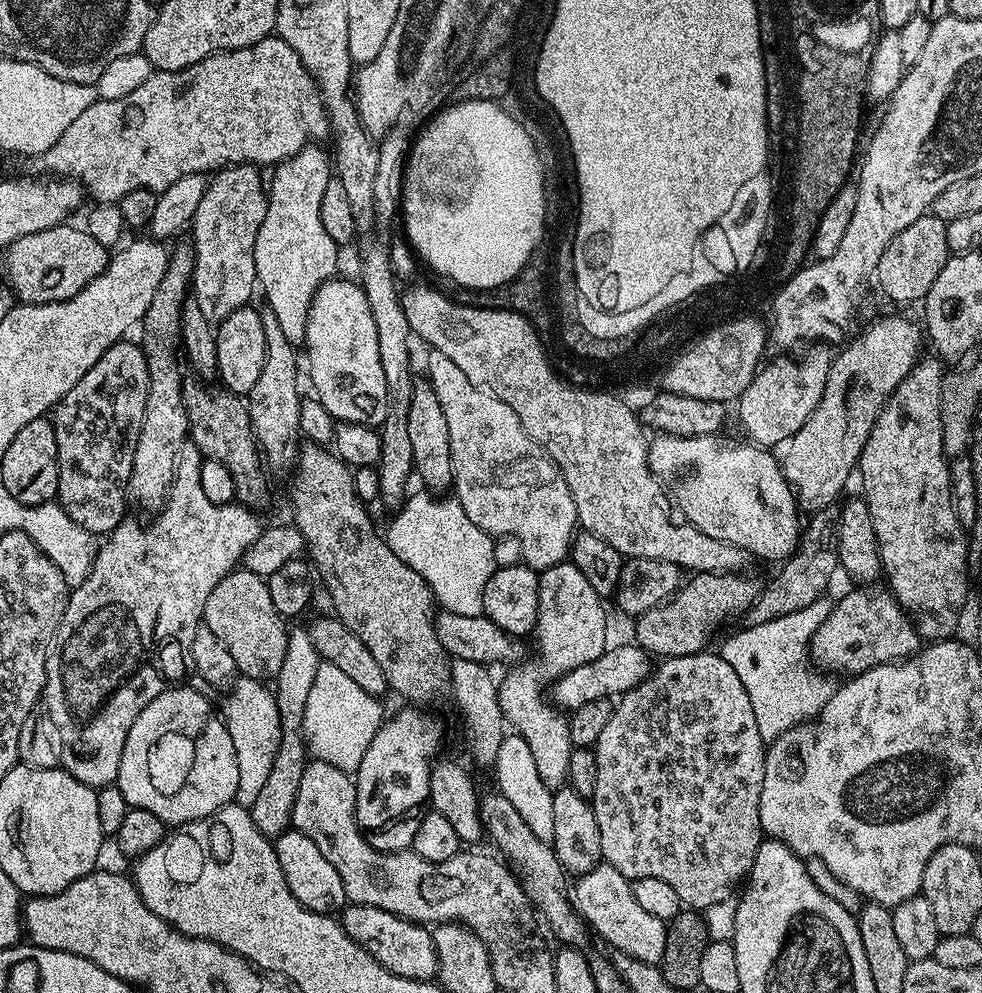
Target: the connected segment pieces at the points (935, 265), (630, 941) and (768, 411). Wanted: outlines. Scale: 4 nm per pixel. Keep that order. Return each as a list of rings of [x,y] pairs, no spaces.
[[[925,214],[918,218],[918,222],[910,222],[910,226],[906,226],[906,230],[894,237],[886,250],[882,250],[882,258],[878,258],[874,273],[875,283],[880,283],[881,290],[896,304],[923,301],[930,286],[934,286],[934,278],[938,278],[942,266],[946,266],[949,255],[947,223]]]
[[[600,863],[585,876],[579,877],[574,884],[574,903],[576,911],[584,917],[585,924],[608,944],[613,944],[616,952],[625,952],[647,964],[659,965],[666,948],[669,925],[654,918],[634,898],[632,885],[614,866]]]
[[[816,342],[804,350],[797,360],[791,360],[788,357],[791,355],[780,354],[777,360],[765,363],[738,398],[740,424],[751,443],[757,446],[783,445],[794,433],[802,430],[806,418],[810,418],[818,402],[822,402],[822,390],[826,390],[826,378],[830,378],[834,359],[833,349],[827,343]]]

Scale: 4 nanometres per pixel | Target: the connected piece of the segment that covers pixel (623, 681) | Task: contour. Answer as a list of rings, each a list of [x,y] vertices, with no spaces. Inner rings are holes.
[[[629,642],[609,647],[594,662],[586,662],[586,666],[578,666],[578,670],[570,670],[561,676],[550,689],[550,696],[561,709],[574,710],[578,706],[586,706],[586,702],[619,698],[634,686],[638,686],[650,675],[654,668],[654,660],[639,644]]]

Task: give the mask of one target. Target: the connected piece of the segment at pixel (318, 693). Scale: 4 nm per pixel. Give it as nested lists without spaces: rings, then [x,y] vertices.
[[[321,663],[318,674],[314,674],[314,684],[310,686],[304,710],[302,735],[307,751],[317,760],[333,764],[346,773],[355,773],[362,762],[362,754],[366,754],[374,734],[385,719],[386,713],[380,709],[380,703],[377,697],[366,694],[362,686],[342,674],[338,666]]]

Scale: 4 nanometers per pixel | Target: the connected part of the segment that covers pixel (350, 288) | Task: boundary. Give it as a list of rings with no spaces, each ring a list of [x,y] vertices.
[[[333,278],[327,280],[314,294],[312,305],[310,306],[303,347],[305,349],[308,348],[308,376],[312,379],[313,388],[311,391],[336,422],[341,424],[365,424],[367,428],[376,428],[383,424],[386,418],[386,402],[388,401],[388,395],[386,394],[386,374],[382,371],[382,362],[378,358],[378,329],[374,326],[374,314],[370,314],[370,302],[366,302],[366,294],[364,293],[363,287],[359,283],[353,282],[351,284],[348,280],[340,279]]]

